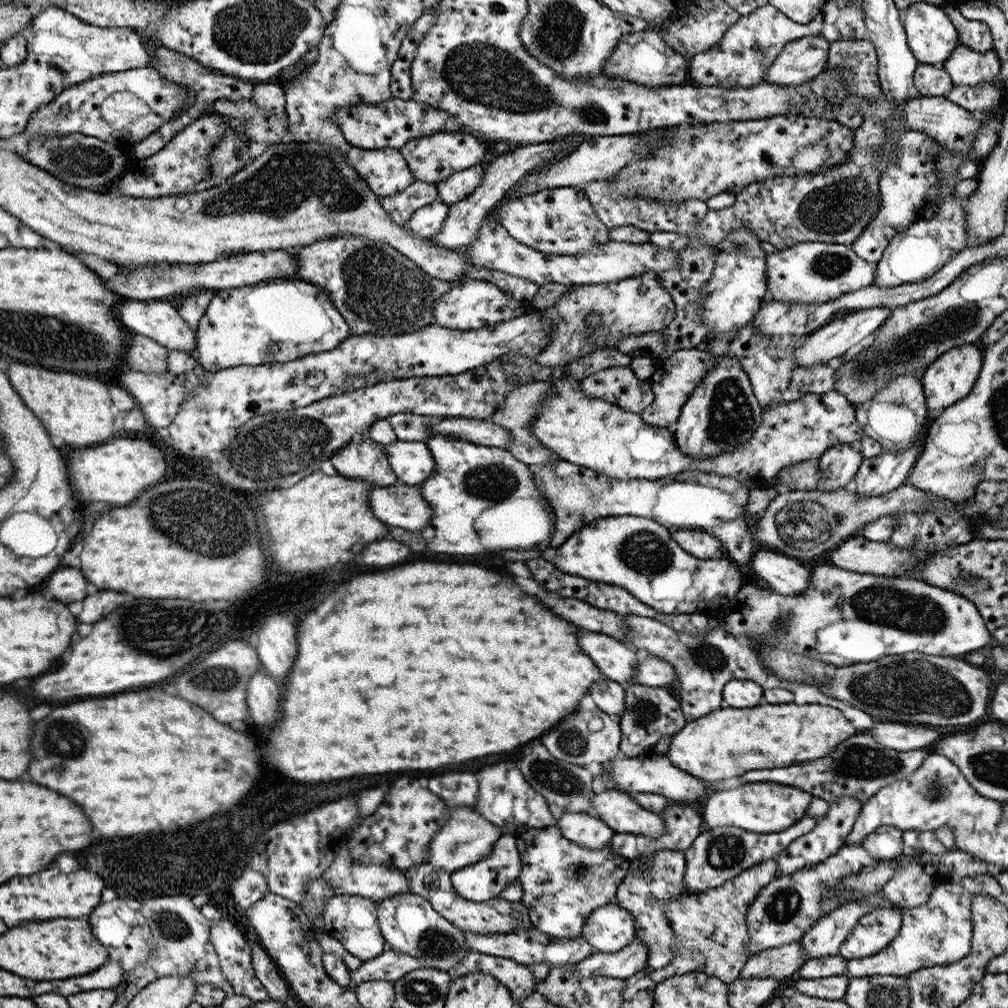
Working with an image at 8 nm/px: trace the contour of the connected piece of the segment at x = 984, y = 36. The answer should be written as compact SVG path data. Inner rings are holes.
M951 1L944 7L959 35L959 42L974 51L986 53L993 48L993 38L989 27L978 20L972 20L962 15L960 3Z

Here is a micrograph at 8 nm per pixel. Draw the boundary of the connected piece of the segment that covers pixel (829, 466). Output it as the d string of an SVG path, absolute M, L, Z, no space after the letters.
M840 443L828 448L819 458L818 465L822 471L822 480L818 482L817 490L826 493L845 487L857 476L864 459L860 448L856 445Z

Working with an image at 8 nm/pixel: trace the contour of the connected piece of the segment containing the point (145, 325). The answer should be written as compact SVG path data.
M124 299L118 307L118 316L122 324L130 328L131 332L146 335L154 341L164 345L167 350L176 349L194 354L197 348L196 334L189 324L181 317L180 311L165 300L139 301Z

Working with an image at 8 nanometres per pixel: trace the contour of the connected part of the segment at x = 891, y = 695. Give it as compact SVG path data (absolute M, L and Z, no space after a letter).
M913 652L906 654L896 654L892 656L885 656L884 658L879 658L878 661L872 661L867 663L858 663L854 666L844 666L837 667L836 672L834 672L834 678L830 680L832 684L830 686L826 686L826 691L832 690L832 694L838 698L838 700L846 700L846 702L850 702L852 706L856 706L856 708L860 708L860 710L866 710L868 714L872 714L872 717L875 720L880 720L880 722L892 722L896 724L908 724L908 725L918 725L918 726L962 726L962 724L970 724L970 722L974 722L974 720L978 720L978 718L982 718L984 714L986 714L986 699L990 698L990 688L986 690L986 684L990 682L988 680L988 674L982 668L976 666L972 666L972 664L968 664L968 662L964 662L964 660L960 660L961 657L949 657L949 656L932 656L926 653L921 652Z

